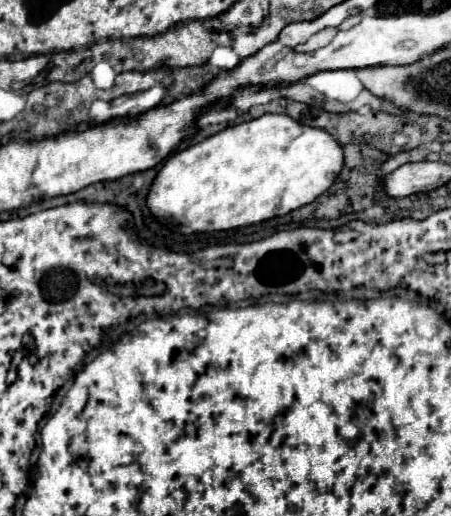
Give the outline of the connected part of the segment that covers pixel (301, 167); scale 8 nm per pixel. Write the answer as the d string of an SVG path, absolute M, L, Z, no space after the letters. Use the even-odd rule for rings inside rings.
M263 114L169 156L147 206L159 220L179 222L183 234L233 230L311 204L337 180L343 166L343 144L327 130L305 126L287 114Z

